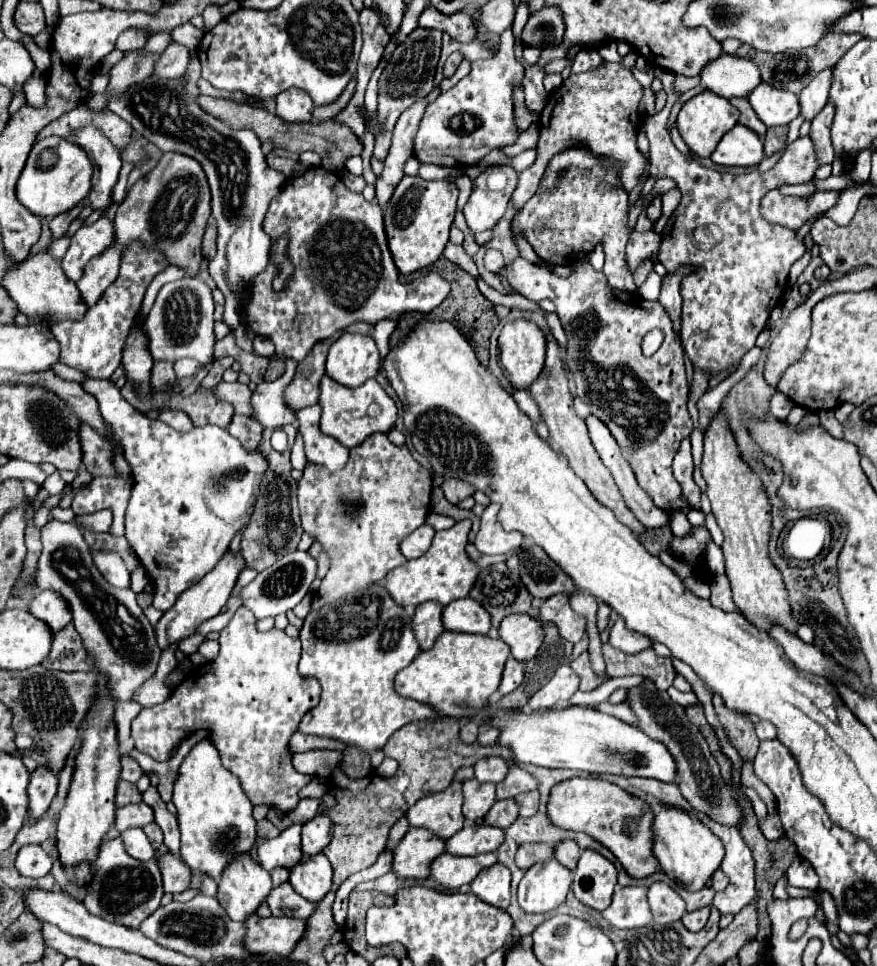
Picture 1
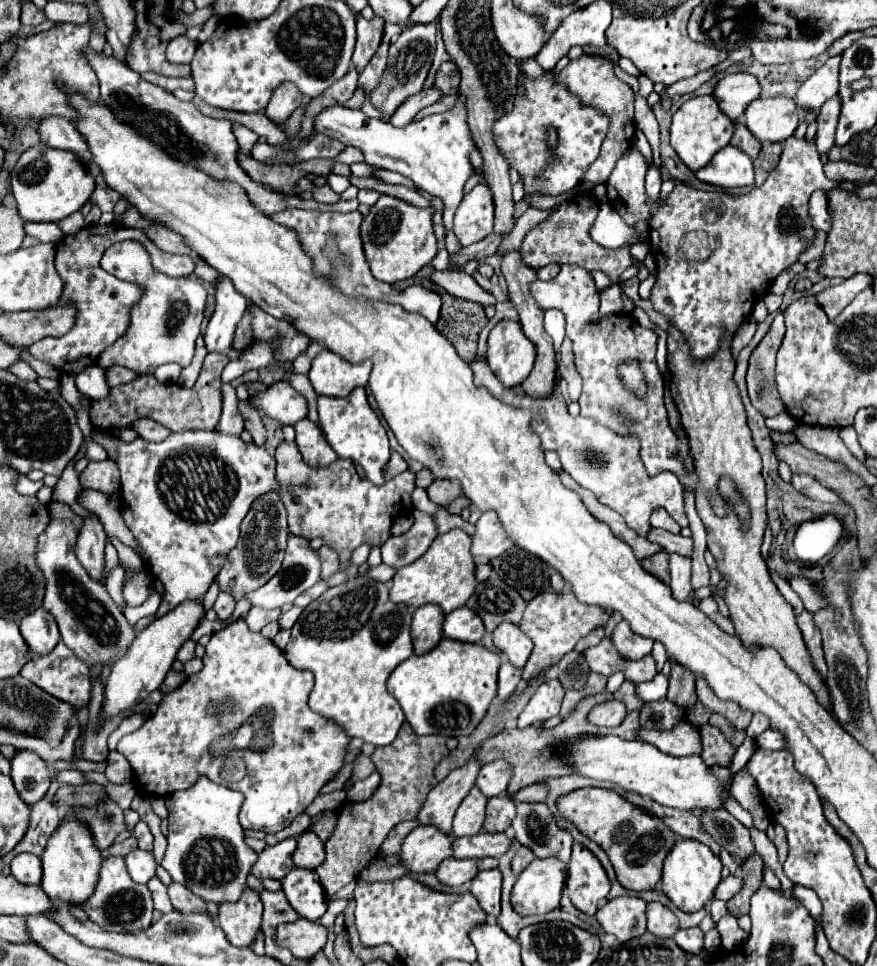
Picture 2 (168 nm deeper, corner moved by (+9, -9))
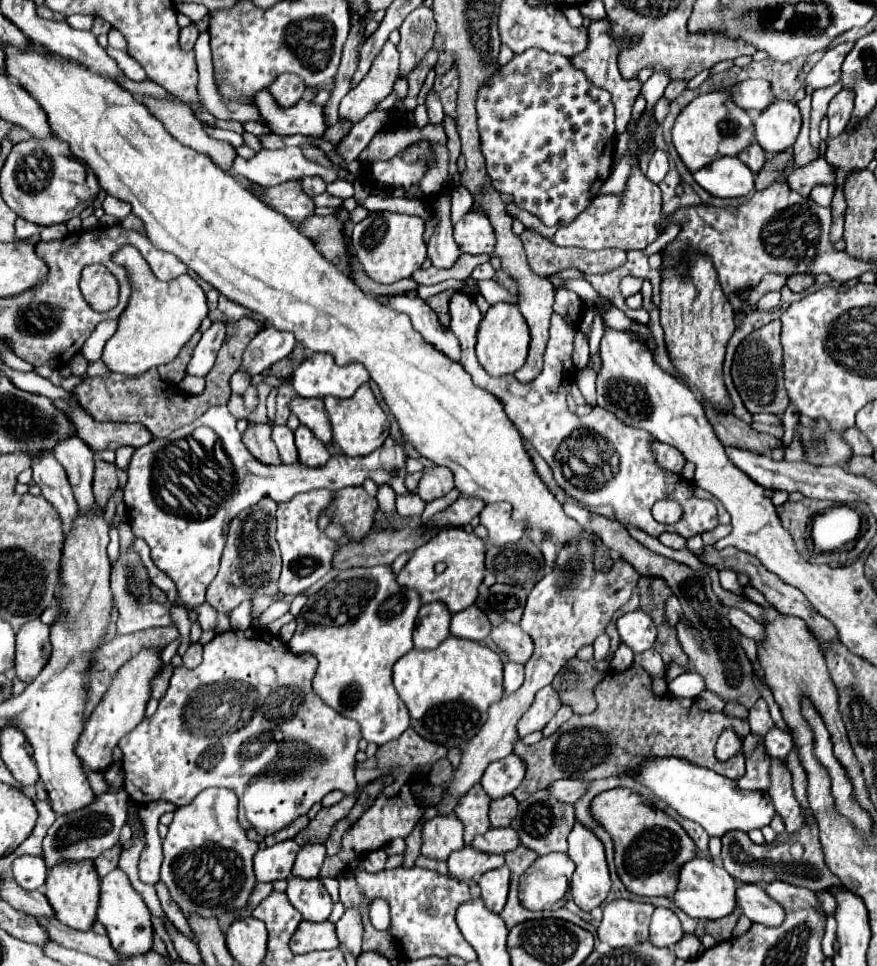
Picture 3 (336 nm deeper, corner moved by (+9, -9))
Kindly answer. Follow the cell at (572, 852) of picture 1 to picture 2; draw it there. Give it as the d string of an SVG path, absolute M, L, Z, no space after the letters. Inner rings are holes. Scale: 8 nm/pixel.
M517 803L517 817L513 819L515 839L529 847L537 857L557 857L569 863L573 837L561 829L545 803Z

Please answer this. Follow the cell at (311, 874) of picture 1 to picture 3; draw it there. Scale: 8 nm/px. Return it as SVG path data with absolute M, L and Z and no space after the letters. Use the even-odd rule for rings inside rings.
M291 875L285 893L291 905L307 921L325 921L333 909L333 901L319 879L301 879Z

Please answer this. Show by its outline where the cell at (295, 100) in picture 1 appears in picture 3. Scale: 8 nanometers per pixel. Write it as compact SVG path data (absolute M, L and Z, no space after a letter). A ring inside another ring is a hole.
M283 73L275 79L275 83L269 87L269 91L275 97L279 107L291 107L303 97L305 83L293 73Z

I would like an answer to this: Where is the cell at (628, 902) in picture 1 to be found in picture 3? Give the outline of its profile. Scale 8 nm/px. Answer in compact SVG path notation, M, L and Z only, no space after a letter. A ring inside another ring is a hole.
M615 899L605 905L597 935L611 947L631 947L649 937L649 919L653 915L651 903Z

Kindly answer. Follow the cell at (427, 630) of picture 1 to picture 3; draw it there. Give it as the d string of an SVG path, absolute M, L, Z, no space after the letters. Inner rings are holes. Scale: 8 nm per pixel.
M437 601L437 603L421 605L413 635L415 649L419 651L437 649L439 643L449 637L449 621L451 621L451 613L443 603Z

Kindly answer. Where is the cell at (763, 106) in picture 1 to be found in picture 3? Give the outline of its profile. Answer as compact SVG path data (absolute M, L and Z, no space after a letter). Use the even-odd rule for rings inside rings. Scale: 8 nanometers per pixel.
M773 101L753 119L755 139L767 155L791 147L801 129L801 111L793 101Z

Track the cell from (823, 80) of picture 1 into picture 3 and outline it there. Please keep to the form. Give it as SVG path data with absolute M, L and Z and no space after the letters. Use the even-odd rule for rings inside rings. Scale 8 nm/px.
M843 43L843 45L835 45L831 49L827 49L823 59L809 71L805 83L811 89L821 89L821 87L835 85L839 81L841 63L847 57L847 53L851 51L851 47L853 47L853 43Z

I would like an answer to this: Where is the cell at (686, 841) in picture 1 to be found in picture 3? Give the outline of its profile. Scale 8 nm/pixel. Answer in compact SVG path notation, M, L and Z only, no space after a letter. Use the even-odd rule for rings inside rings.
M695 857L681 867L679 885L673 895L673 901L689 917L719 919L723 915L729 915L735 909L735 887L737 887L735 879L723 867L715 867L711 859Z

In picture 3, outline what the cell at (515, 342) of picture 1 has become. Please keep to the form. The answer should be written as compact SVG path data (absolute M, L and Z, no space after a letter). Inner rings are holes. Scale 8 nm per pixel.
M497 303L491 305L487 315L483 317L479 325L479 335L477 335L477 359L485 367L485 371L493 377L503 377L503 375L513 375L517 373L529 353L529 327L515 307L515 303Z

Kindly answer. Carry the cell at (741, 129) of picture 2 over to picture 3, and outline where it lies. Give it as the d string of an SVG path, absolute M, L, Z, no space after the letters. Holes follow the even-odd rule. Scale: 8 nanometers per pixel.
M751 141L751 147L743 149L743 151L739 153L739 159L741 159L753 173L757 173L757 171L763 167L767 155L765 155L765 151L759 147L759 143Z

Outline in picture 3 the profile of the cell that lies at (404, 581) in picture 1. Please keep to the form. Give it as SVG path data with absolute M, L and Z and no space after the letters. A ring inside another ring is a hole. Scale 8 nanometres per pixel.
M449 527L439 531L431 541L415 549L407 565L397 575L397 583L405 589L419 593L421 603L441 601L451 613L459 613L467 605L473 605L477 599L477 589L483 581L485 569L485 543L475 533L467 533L463 527ZM445 563L443 573L435 573L435 565Z

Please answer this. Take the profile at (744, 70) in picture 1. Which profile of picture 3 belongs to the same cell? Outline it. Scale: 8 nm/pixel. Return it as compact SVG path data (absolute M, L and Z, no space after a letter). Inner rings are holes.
M747 79L729 87L733 103L745 111L763 111L773 101L771 85L763 79Z

